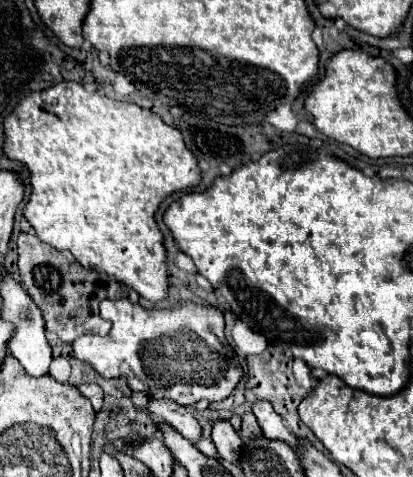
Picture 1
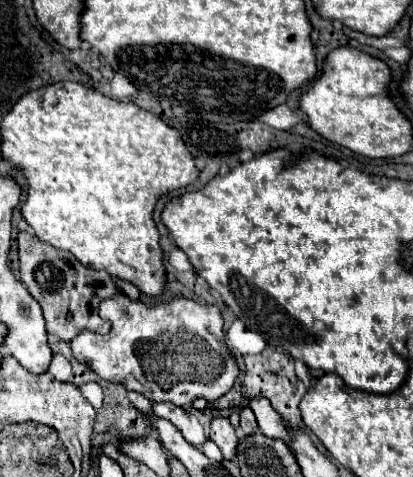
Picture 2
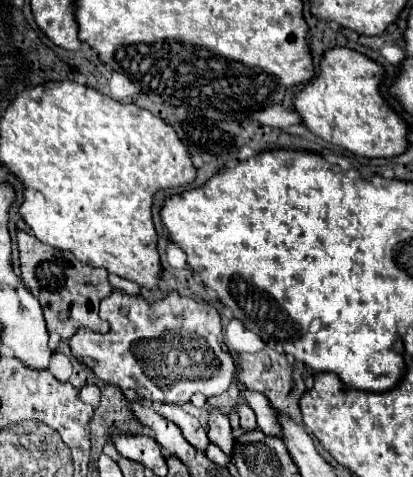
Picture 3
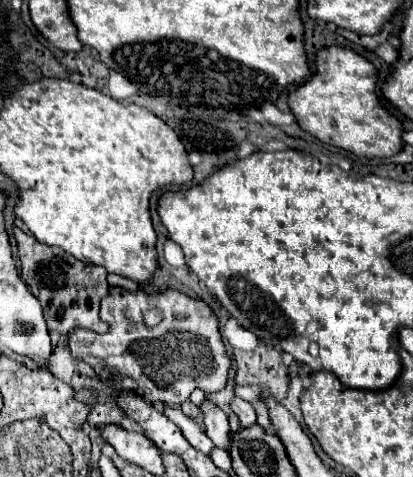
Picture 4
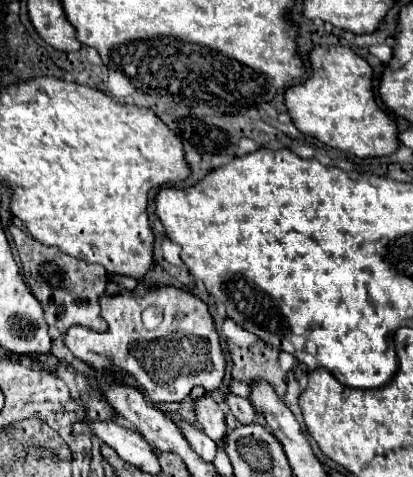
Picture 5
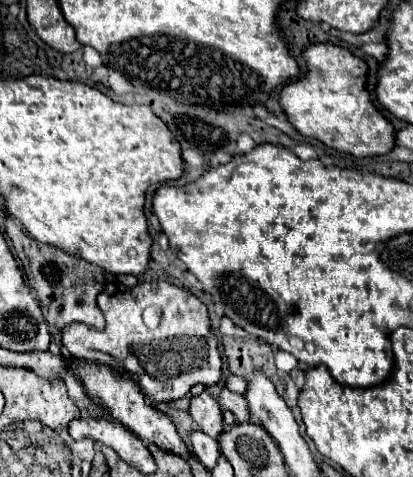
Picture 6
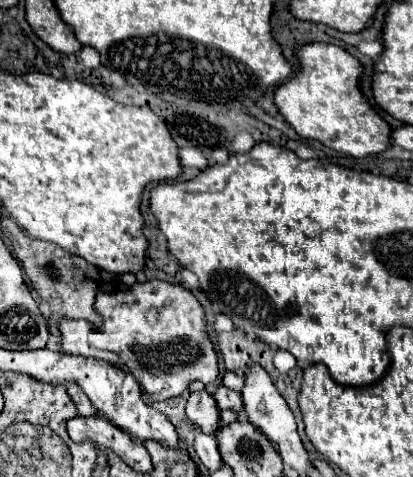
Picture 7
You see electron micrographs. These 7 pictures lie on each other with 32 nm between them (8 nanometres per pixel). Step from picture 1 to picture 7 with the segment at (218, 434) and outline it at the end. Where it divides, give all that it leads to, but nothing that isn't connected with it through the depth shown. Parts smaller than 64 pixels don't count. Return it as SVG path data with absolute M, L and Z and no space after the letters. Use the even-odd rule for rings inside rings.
M202 390L202 392L190 392L190 396L186 400L186 416L204 434L212 434L220 426L218 408L216 408L212 396L206 390Z

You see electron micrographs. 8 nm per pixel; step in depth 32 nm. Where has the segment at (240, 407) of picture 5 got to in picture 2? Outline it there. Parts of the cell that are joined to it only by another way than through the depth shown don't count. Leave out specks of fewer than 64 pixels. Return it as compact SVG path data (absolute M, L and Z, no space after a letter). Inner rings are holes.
M242 408L240 410L240 434L242 436L248 436L254 430L258 430L258 424L254 420L254 412L250 408Z

